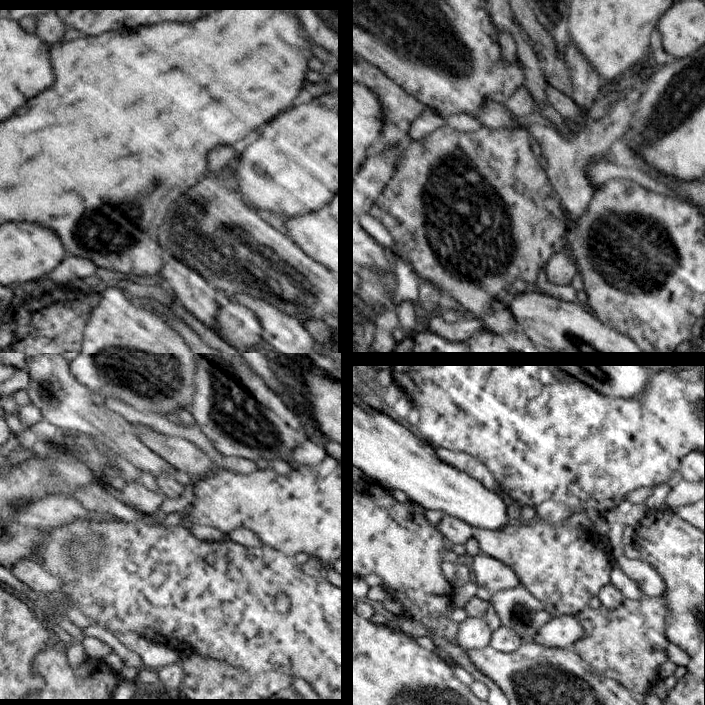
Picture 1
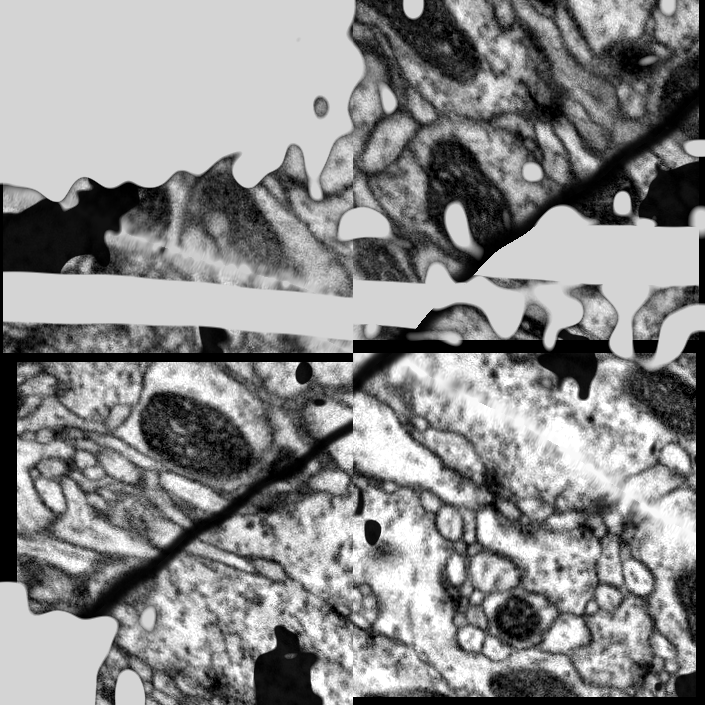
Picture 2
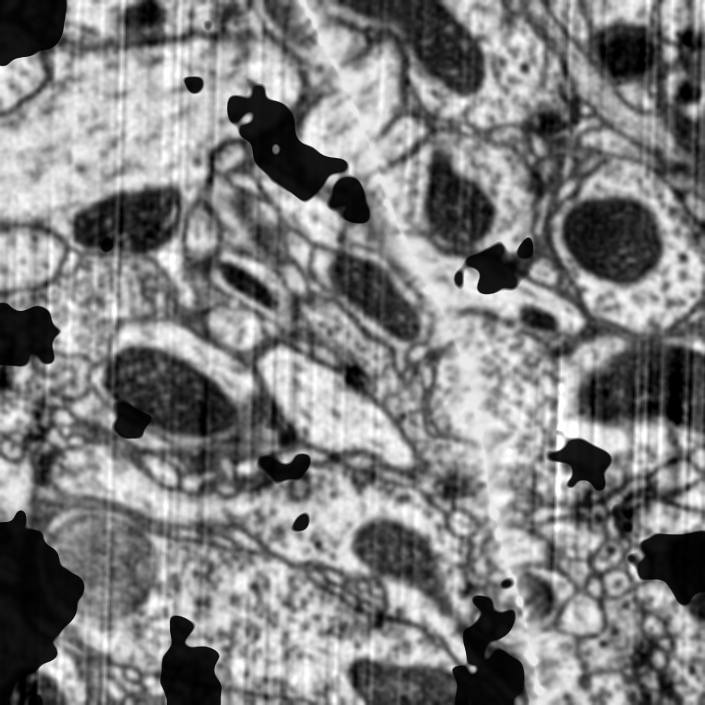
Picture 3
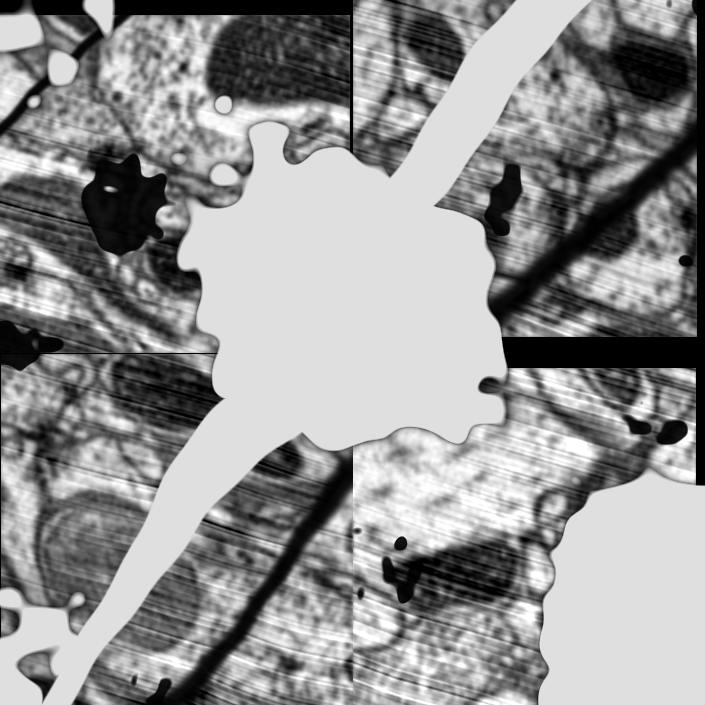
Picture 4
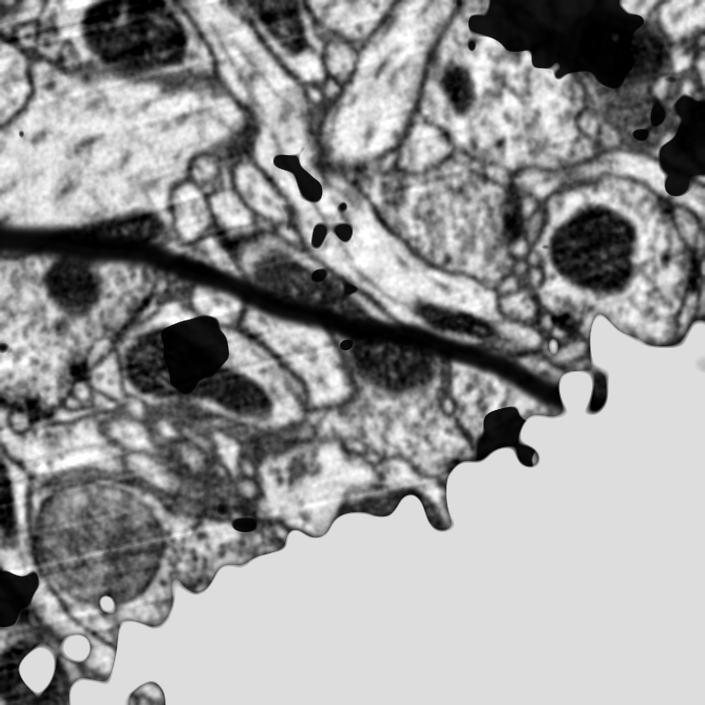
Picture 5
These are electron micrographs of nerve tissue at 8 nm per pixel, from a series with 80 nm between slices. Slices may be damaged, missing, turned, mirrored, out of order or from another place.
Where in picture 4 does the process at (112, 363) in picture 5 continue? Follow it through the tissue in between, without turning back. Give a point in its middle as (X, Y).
(96, 407)

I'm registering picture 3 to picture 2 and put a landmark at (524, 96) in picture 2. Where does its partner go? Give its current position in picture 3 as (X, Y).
(527, 95)

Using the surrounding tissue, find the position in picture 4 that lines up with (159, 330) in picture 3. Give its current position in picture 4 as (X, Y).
(501, 692)

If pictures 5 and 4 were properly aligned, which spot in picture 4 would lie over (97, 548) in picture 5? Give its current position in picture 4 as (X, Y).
(102, 575)

